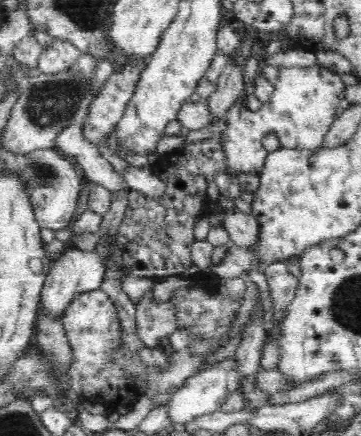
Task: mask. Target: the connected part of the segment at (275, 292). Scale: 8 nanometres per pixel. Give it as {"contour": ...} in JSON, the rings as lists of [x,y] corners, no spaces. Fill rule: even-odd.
{"contour":[[[285,261],[268,264],[263,269],[263,272],[268,282],[274,305],[274,326],[269,331],[271,333],[271,331],[278,329],[278,323],[282,321],[283,310],[295,298],[299,280],[289,272]]]}

